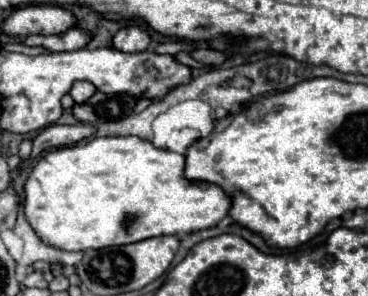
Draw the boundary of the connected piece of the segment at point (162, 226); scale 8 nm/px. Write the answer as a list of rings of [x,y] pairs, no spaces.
[[[138,136],[94,138],[84,144],[46,152],[30,170],[24,184],[24,216],[36,236],[68,252],[100,250],[148,240],[164,234],[190,234],[216,226],[230,210],[230,198],[220,186],[184,178],[184,156],[154,148]]]

